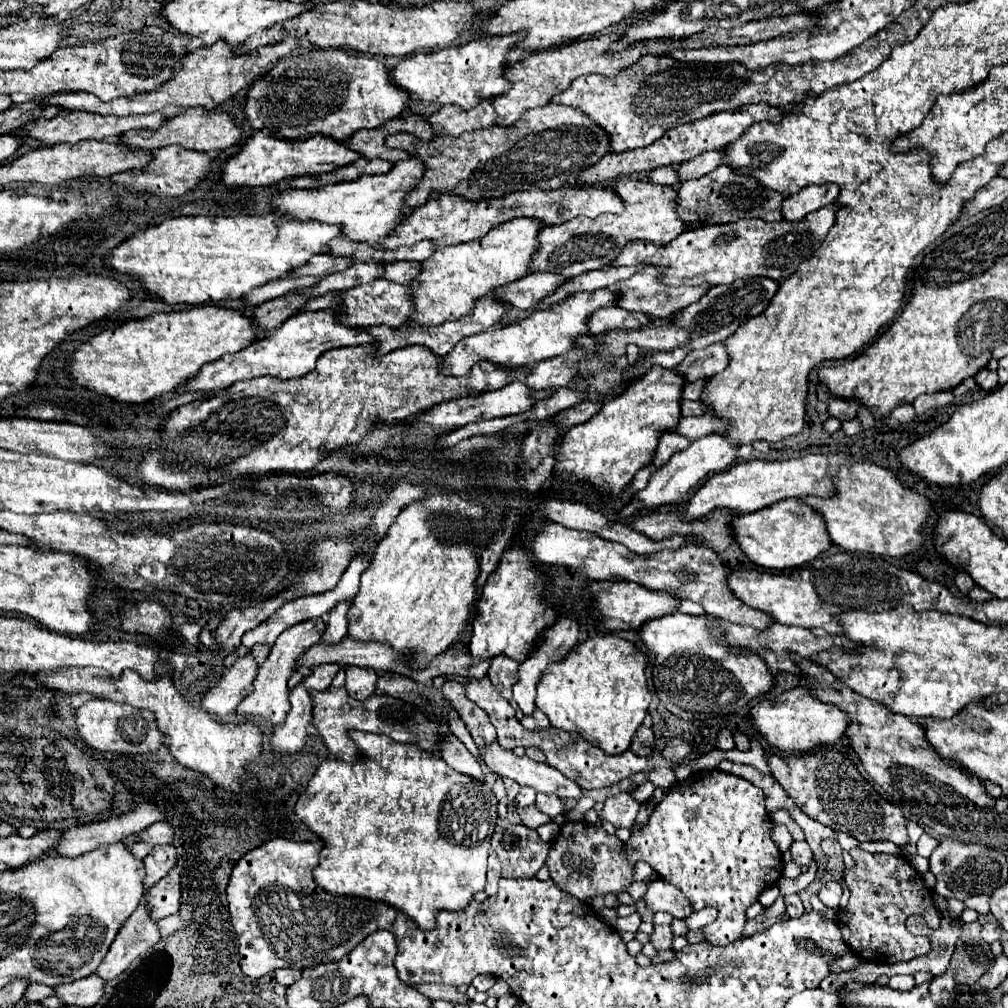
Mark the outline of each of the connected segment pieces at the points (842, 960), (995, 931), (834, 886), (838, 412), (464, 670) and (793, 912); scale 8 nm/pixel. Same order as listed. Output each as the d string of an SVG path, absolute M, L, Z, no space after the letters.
M846 952L844 956L840 956L840 958L836 958L832 964L830 964L830 970L832 972L842 972L842 970L852 970L852 968L856 968L860 964L860 960L858 960L858 956L854 956L852 952Z
M986 922L982 924L982 938L992 944L994 940L1000 940L1000 926L996 922Z
M828 882L822 886L818 898L822 900L824 906L828 908L836 908L838 902L840 902L840 896L842 896L842 886L838 882Z
M832 398L830 404L828 404L830 416L840 418L840 420L856 418L856 414L858 414L860 408L862 408L860 402L856 402L856 400L844 400L844 398Z
M450 646L444 654L434 658L428 664L439 672L437 676L452 674L454 676L468 676L468 678L484 678L488 672L488 664L472 664L472 658L468 656L468 648L454 648Z
M798 894L786 896L786 898L784 898L784 904L786 904L786 914L788 914L790 918L798 918L798 916L804 914L804 906L802 906Z

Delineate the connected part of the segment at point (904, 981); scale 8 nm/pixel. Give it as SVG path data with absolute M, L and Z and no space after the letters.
M890 976L886 986L888 986L888 988L908 990L908 988L914 988L914 980L912 980L912 976Z

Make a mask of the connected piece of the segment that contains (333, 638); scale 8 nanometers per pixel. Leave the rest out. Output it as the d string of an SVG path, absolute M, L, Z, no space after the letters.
M348 600L340 602L330 614L328 614L328 626L326 626L326 632L324 632L324 642L328 644L338 644L342 638L344 638L344 632L346 632L346 626L348 622L344 620L344 612L348 610Z

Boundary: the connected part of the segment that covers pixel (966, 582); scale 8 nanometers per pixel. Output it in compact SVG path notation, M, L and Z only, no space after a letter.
M958 572L956 578L954 578L954 582L956 582L956 586L958 586L958 590L962 594L968 594L974 588L974 582L972 582L972 578L966 572Z

